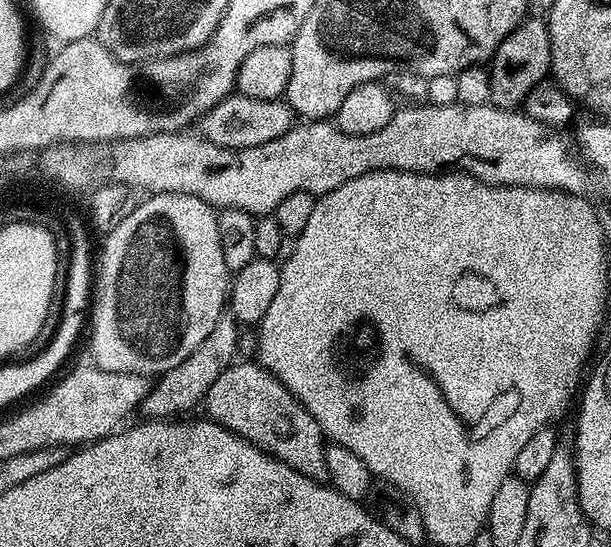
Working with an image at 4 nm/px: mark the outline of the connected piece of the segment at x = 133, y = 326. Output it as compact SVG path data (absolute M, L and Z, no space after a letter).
M182 193L149 194L145 199L148 199L145 203L144 200L137 202L134 213L130 213L130 217L126 217L126 221L118 225L118 229L109 231L103 236L104 252L100 255L100 296L95 296L94 306L90 311L91 362L110 373L138 373L149 377L159 377L165 371L174 369L174 365L186 361L186 357L190 357L190 353L194 353L194 349L198 349L198 345L206 341L210 329L214 329L214 321L218 321L218 317L225 314L226 300L230 295L230 272L226 261L222 261L222 241L218 241L217 212L209 203Z

